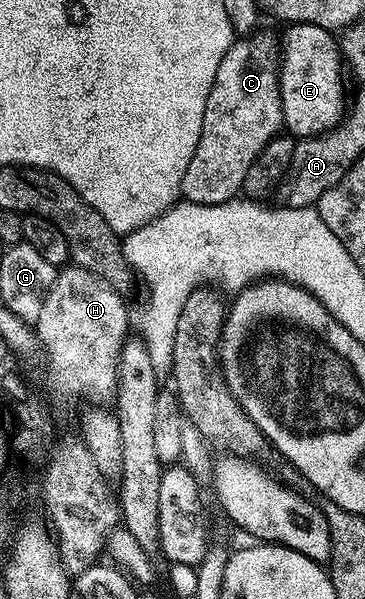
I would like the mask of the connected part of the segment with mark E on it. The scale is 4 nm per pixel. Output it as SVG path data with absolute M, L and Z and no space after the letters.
M295 23L289 24L288 29L284 33L284 41L282 37L282 44L278 49L278 72L280 74L280 98L282 99L282 115L284 116L283 128L287 130L291 136L297 139L303 139L306 137L316 137L320 133L325 133L327 129L332 129L340 122L340 118L344 116L346 112L346 97L344 101L344 77L340 74L340 67L342 71L342 58L341 50L338 48L337 38L334 36L333 30L323 29L317 25L298 25Z

